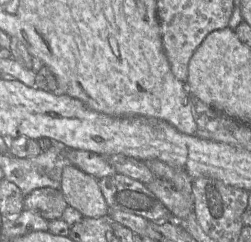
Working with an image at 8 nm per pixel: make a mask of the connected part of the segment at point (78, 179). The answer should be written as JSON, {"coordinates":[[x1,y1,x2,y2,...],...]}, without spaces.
{"coordinates":[[74,165,63,168,60,191,67,205,78,210,83,217,107,216,109,207,98,185,98,179]]}

